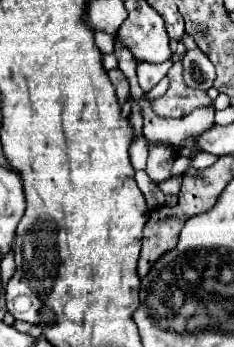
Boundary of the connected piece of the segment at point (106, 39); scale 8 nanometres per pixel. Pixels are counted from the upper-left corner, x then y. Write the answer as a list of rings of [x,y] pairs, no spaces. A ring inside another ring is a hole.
[[[96,31],[96,45],[102,53],[114,53],[114,37],[106,31]]]

